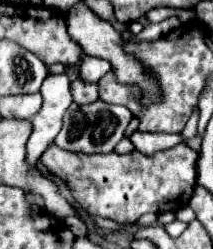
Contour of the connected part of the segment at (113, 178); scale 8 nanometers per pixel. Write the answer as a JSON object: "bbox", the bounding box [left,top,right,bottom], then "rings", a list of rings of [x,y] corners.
{"bbox":[41,143,197,223],"rings":[[[183,143],[175,145],[167,151],[159,151],[151,157],[141,155],[139,151],[131,151],[125,155],[119,155],[115,151],[89,155],[89,153],[75,153],[75,151],[61,149],[57,145],[49,145],[45,149],[45,153],[41,155],[41,163],[47,167],[49,173],[53,173],[55,177],[59,177],[61,181],[67,183],[71,195],[87,213],[109,217],[119,223],[135,223],[145,213],[163,213],[163,211],[175,211],[179,207],[185,207],[191,199],[195,179],[197,179],[197,171],[195,171],[197,153]]]}

